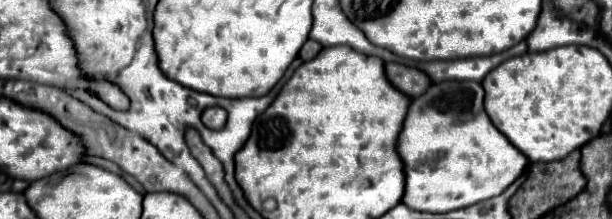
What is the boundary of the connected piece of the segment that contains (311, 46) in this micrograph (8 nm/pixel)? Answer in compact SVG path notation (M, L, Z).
M308 39L308 41L304 43L304 47L300 49L300 57L302 57L302 61L310 61L310 59L314 59L314 57L318 55L320 49L322 49L322 45L320 45L318 41Z

